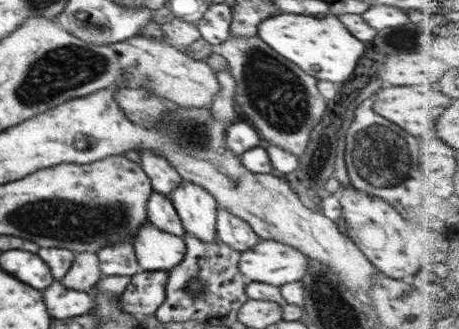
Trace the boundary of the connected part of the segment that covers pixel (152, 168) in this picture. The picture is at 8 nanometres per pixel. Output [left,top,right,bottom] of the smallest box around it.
[139,149,181,199]

